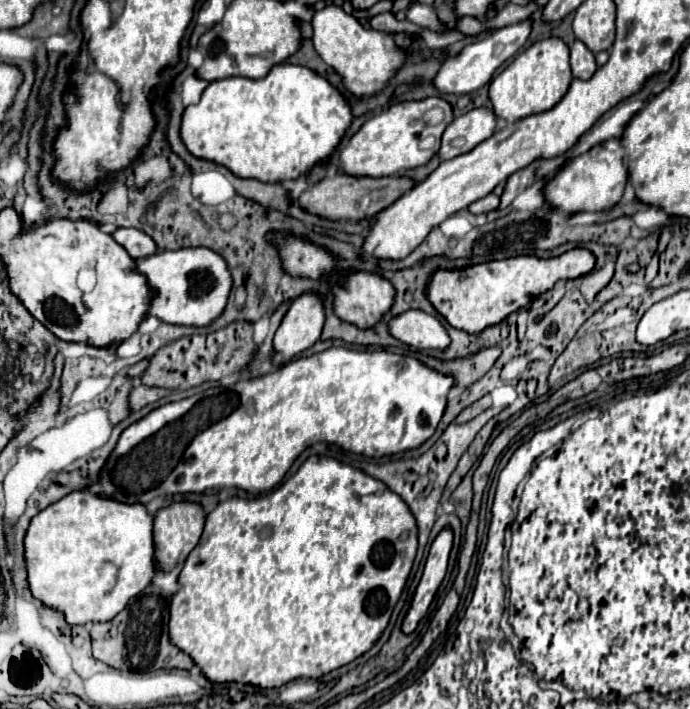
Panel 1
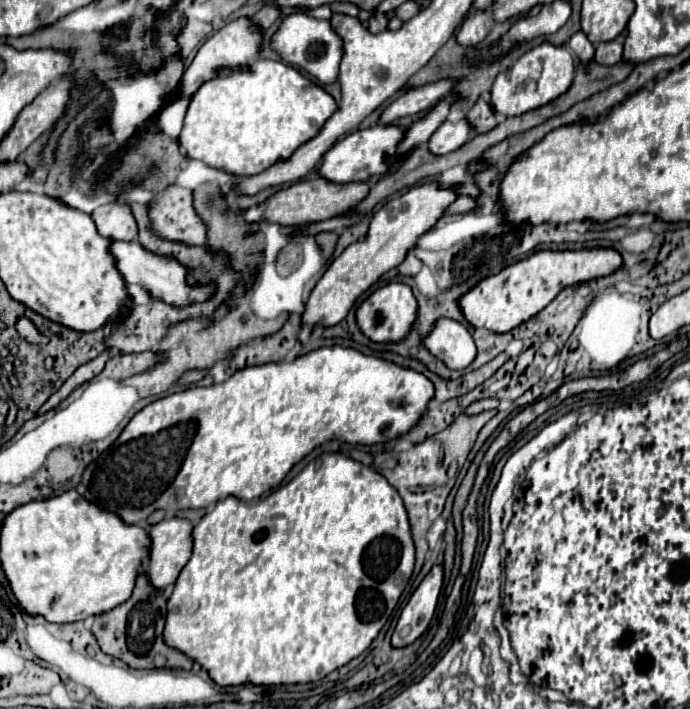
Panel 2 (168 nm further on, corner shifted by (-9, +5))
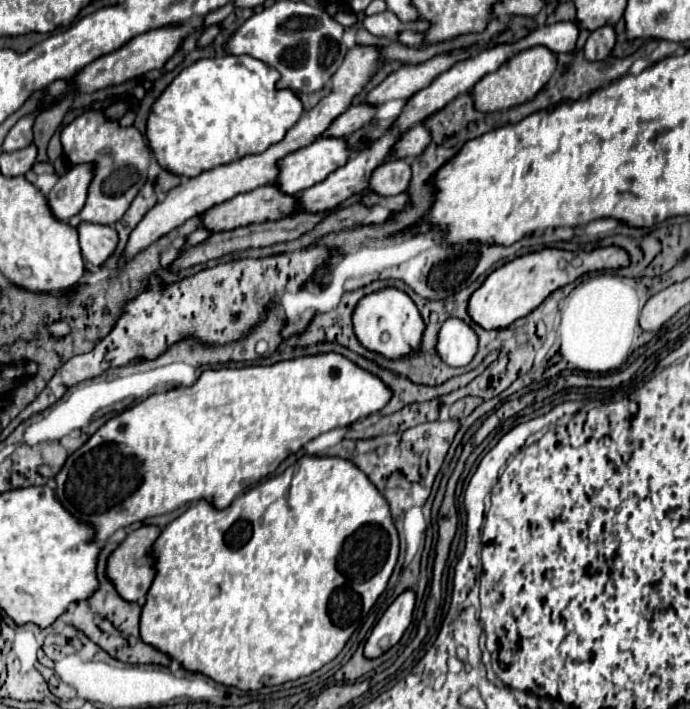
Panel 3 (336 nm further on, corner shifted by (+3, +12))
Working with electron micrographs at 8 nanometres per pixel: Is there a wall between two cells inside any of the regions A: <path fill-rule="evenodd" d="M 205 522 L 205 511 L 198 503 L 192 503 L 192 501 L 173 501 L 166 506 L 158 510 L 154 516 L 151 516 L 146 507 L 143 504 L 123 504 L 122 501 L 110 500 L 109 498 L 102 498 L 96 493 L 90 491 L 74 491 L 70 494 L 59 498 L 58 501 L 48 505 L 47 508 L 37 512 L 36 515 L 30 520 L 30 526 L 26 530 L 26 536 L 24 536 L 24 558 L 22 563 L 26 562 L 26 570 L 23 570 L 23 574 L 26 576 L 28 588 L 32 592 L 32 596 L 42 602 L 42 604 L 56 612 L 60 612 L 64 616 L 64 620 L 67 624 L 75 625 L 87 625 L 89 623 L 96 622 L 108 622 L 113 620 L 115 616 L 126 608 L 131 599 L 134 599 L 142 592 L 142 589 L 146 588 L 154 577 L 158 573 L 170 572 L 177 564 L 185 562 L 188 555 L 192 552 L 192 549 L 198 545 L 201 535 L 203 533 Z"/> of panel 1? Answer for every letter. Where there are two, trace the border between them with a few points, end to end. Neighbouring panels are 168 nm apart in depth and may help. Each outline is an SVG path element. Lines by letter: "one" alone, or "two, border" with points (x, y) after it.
A: two, border (153, 516), (151, 530), (153, 567), (157, 571)

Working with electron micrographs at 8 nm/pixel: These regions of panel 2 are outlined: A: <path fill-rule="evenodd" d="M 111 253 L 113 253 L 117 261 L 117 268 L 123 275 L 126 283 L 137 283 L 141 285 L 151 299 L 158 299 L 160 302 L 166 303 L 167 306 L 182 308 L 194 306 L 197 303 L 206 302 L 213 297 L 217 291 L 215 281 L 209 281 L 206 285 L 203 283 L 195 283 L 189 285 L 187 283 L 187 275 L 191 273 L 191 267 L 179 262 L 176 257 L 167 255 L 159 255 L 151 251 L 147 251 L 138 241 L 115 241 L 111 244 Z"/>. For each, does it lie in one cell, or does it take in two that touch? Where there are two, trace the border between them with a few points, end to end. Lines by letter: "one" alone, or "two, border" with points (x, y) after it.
A: one

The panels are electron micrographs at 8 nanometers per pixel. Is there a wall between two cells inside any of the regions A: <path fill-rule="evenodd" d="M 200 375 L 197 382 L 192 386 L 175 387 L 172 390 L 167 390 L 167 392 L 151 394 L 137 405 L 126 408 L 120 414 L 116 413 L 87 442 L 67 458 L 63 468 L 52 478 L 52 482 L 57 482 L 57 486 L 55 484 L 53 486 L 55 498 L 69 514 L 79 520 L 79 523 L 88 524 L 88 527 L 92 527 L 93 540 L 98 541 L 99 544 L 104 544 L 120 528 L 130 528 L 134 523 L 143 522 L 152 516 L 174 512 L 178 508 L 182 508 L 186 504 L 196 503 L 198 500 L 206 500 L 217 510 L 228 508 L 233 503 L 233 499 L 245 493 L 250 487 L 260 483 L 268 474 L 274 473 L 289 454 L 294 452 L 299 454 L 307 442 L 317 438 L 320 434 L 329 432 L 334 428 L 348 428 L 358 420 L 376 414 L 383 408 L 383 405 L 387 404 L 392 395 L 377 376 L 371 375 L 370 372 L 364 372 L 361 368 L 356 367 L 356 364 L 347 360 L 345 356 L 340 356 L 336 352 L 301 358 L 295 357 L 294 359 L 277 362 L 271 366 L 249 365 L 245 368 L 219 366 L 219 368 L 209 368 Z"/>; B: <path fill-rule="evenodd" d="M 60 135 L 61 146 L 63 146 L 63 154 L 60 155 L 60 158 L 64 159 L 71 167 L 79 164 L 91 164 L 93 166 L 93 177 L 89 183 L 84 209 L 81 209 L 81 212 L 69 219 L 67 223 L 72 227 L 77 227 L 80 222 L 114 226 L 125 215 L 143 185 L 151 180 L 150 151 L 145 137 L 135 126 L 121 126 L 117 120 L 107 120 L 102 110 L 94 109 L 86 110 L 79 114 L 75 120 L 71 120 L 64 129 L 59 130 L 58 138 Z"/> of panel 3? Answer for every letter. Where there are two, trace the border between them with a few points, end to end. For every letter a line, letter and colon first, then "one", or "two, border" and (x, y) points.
A: one
B: one

